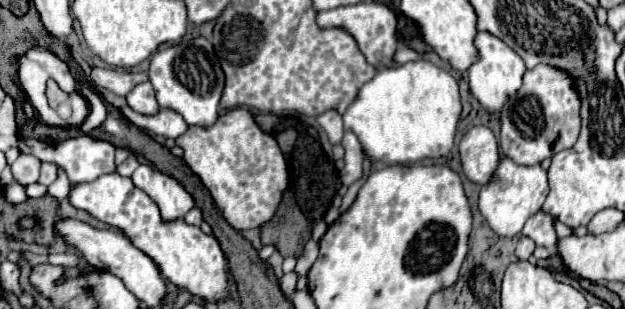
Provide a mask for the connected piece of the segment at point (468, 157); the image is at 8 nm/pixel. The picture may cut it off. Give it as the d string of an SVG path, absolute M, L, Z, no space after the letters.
M473 126L459 142L459 156L465 176L475 184L487 184L499 164L499 150L487 126Z

